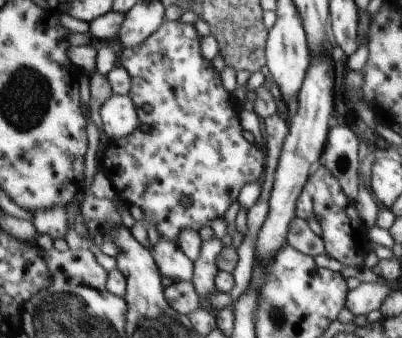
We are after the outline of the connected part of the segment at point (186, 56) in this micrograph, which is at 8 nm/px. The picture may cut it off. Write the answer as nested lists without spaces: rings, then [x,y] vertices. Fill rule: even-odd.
[[[164,19],[140,45],[122,48],[118,61],[130,78],[127,96],[133,103],[140,127],[123,138],[107,141],[98,159],[98,168],[124,205],[140,208],[144,225],[154,226],[160,238],[179,245],[182,230],[197,233],[204,225],[210,227],[211,221],[222,218],[228,205],[237,201],[243,185],[258,183],[262,167],[265,167],[264,157],[254,145],[244,141],[234,101],[222,87],[220,75],[214,71],[210,60],[202,59],[193,24]],[[182,197],[189,198],[188,208],[180,205]]]

